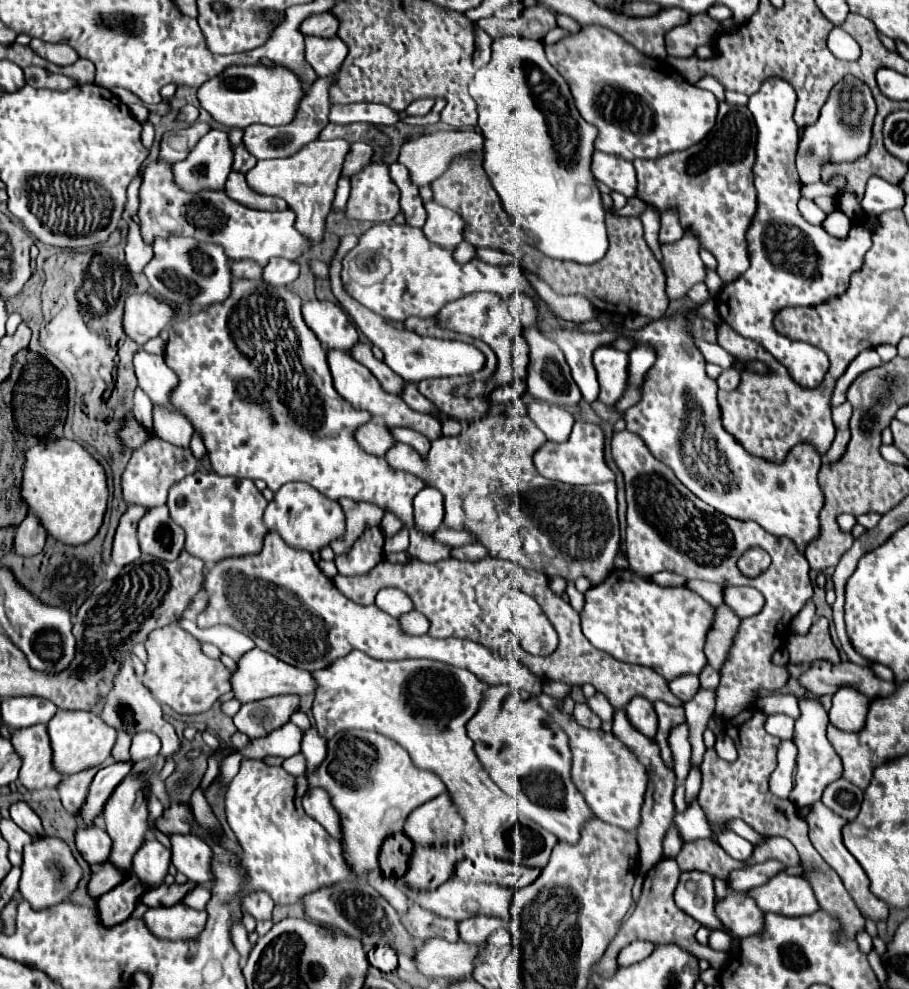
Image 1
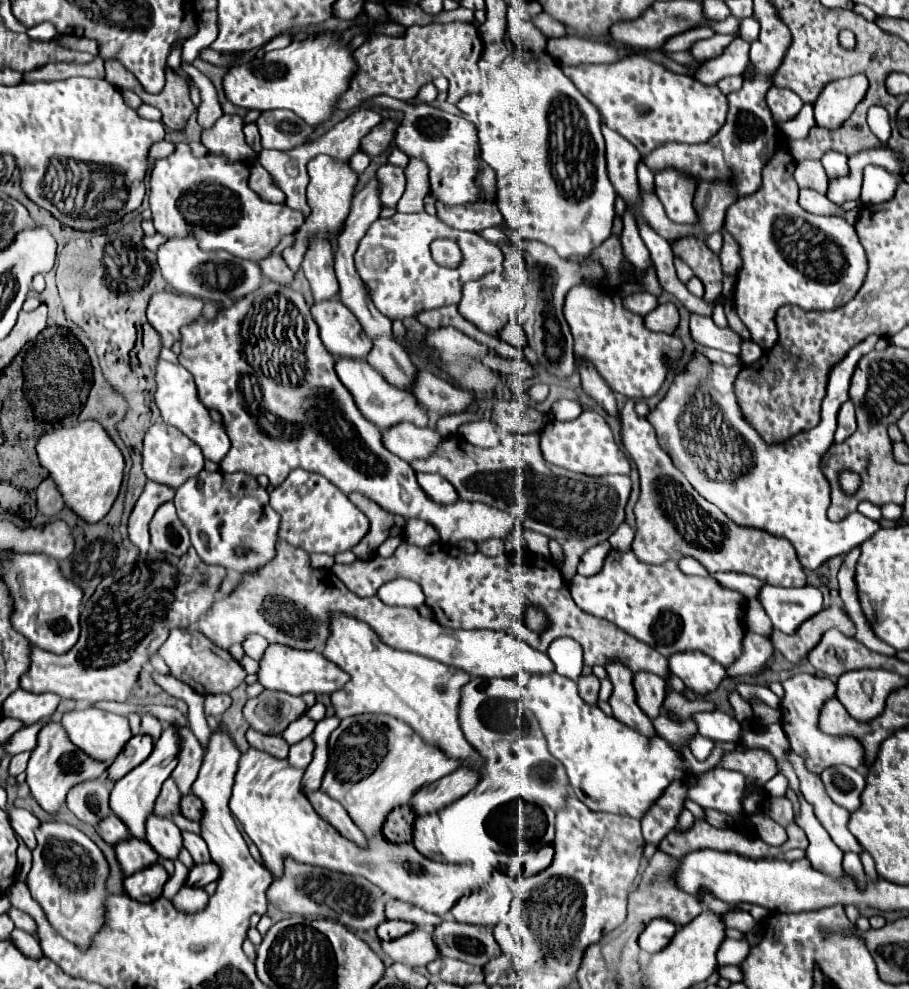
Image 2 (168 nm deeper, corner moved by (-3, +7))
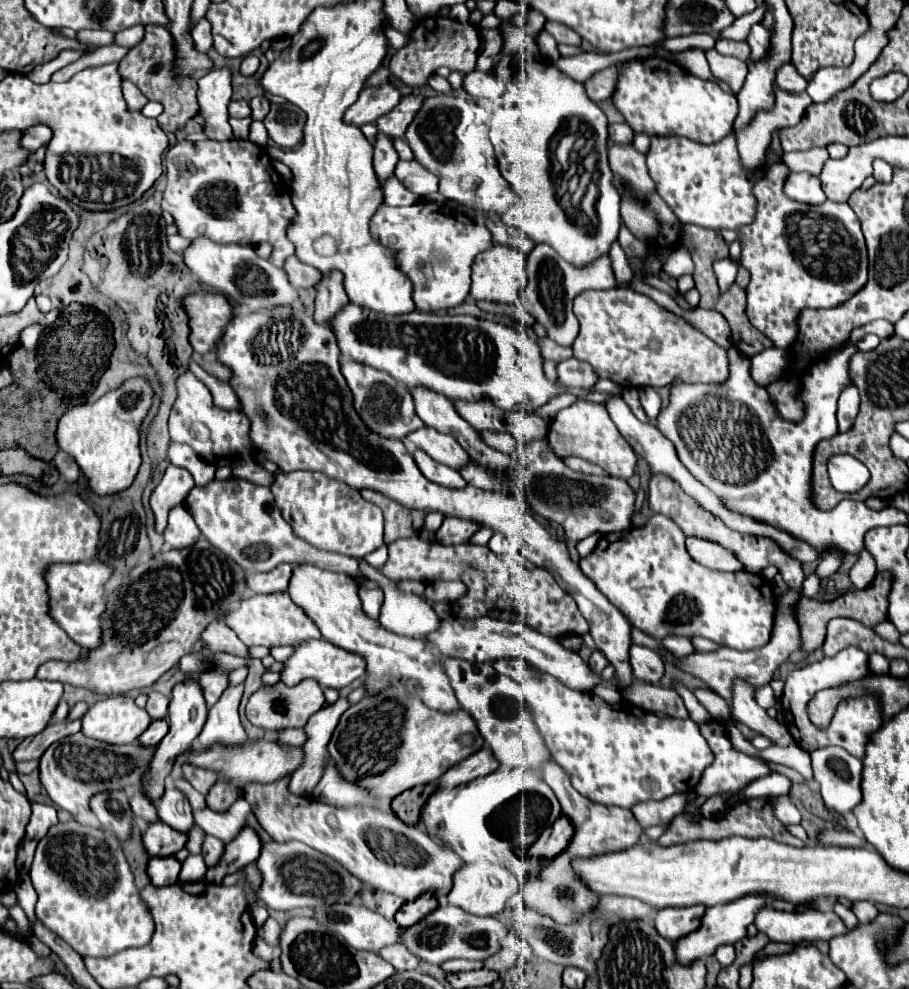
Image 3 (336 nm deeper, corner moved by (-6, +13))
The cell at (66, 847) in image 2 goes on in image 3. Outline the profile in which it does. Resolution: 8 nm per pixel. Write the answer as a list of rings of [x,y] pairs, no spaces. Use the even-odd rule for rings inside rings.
[[[75,820],[51,826],[47,836],[37,844],[35,860],[31,866],[31,882],[39,896],[35,906],[37,918],[41,918],[41,922],[45,922],[49,930],[53,930],[79,954],[111,956],[125,948],[145,946],[153,934],[153,922],[145,904],[141,904],[139,890],[135,888],[133,874],[115,834],[99,828],[87,828]]]

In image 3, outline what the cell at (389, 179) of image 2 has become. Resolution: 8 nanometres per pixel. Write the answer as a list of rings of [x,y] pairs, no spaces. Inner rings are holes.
[[[399,160],[395,168],[395,176],[413,194],[425,196],[437,192],[437,178],[429,170],[425,170],[417,160],[409,160],[409,162]]]

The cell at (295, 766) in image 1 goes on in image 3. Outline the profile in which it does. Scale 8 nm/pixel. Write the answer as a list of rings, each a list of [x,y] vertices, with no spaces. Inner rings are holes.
[[[339,698],[335,704],[325,706],[317,714],[313,714],[305,726],[307,742],[301,746],[303,750],[303,762],[301,766],[293,772],[289,790],[297,796],[311,796],[315,784],[319,782],[327,762],[329,762],[329,752],[327,744],[331,740],[331,734],[337,726],[337,720],[341,714],[349,708],[349,702]]]

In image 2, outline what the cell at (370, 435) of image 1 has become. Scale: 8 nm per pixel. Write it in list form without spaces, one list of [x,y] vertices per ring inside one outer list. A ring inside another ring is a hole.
[[[398,424],[382,432],[384,446],[406,462],[428,458],[436,452],[444,436],[440,436],[432,426],[418,428],[414,424]]]

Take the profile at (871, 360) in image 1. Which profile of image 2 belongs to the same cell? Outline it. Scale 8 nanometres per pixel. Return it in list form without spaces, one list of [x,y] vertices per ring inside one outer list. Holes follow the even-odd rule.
[[[868,336],[862,344],[856,344],[842,362],[830,368],[820,424],[786,442],[764,444],[762,436],[738,408],[734,380],[742,370],[742,364],[726,368],[706,360],[702,354],[694,354],[688,368],[674,378],[666,398],[648,414],[648,422],[654,426],[660,446],[668,452],[674,466],[702,498],[718,506],[736,524],[786,538],[796,548],[802,568],[816,570],[826,560],[848,554],[880,530],[878,522],[860,512],[852,512],[838,524],[830,522],[826,516],[830,486],[820,470],[820,460],[834,442],[836,414],[850,398],[848,386],[854,368],[864,354],[874,350],[878,340],[880,336]],[[686,414],[688,420],[684,420]]]

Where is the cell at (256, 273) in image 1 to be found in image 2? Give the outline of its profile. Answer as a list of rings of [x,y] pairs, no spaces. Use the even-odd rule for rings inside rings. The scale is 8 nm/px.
[[[268,256],[260,260],[260,268],[268,280],[274,280],[278,284],[288,286],[294,280],[294,272],[288,268],[288,264],[284,264],[282,256]]]

